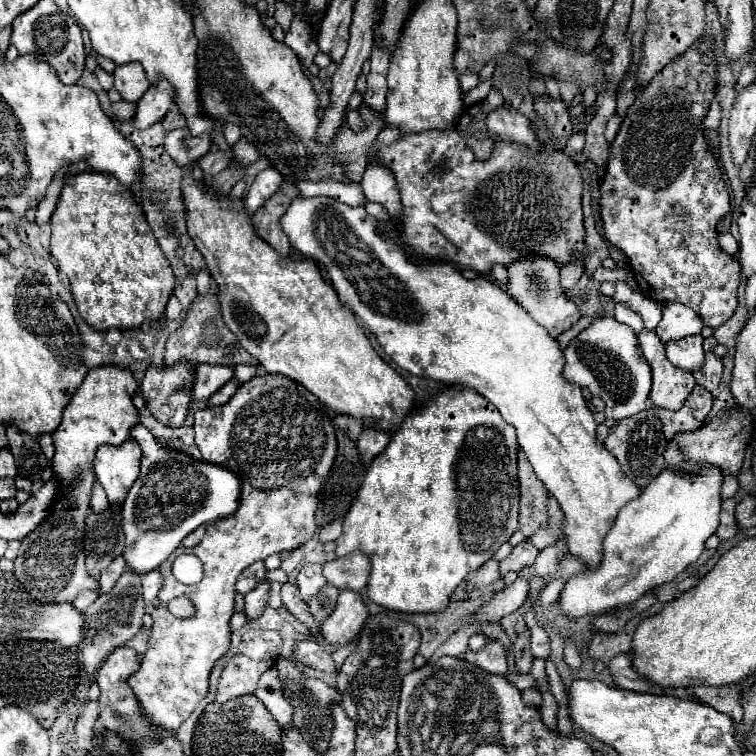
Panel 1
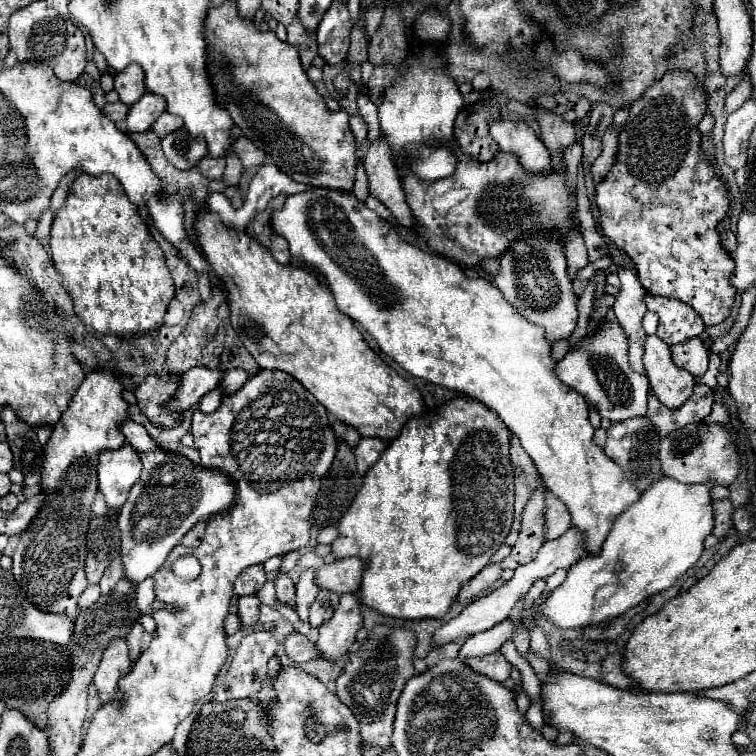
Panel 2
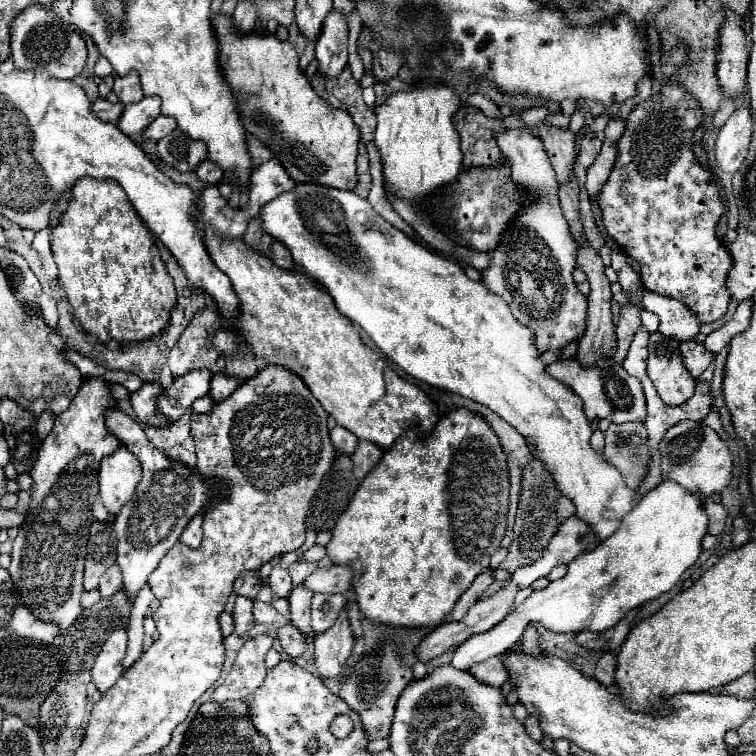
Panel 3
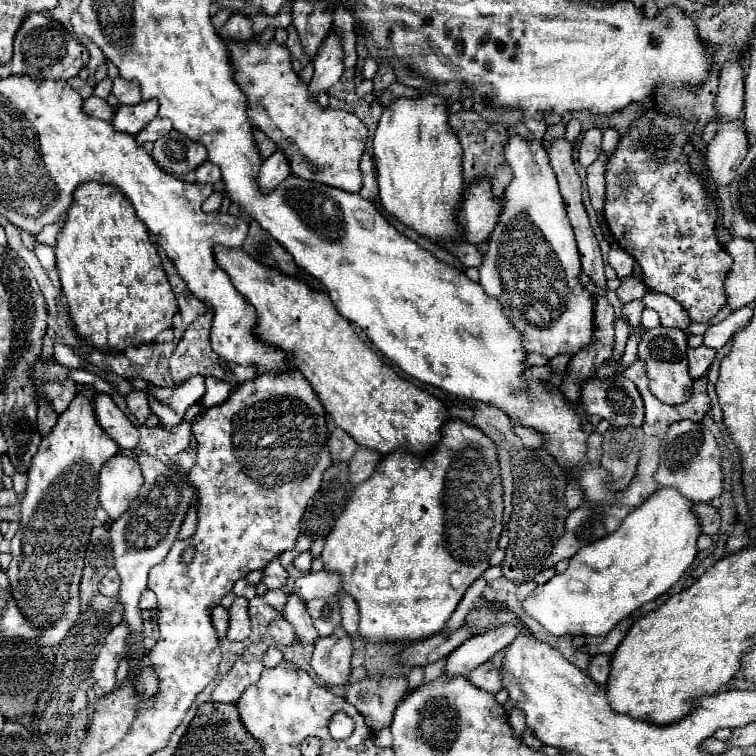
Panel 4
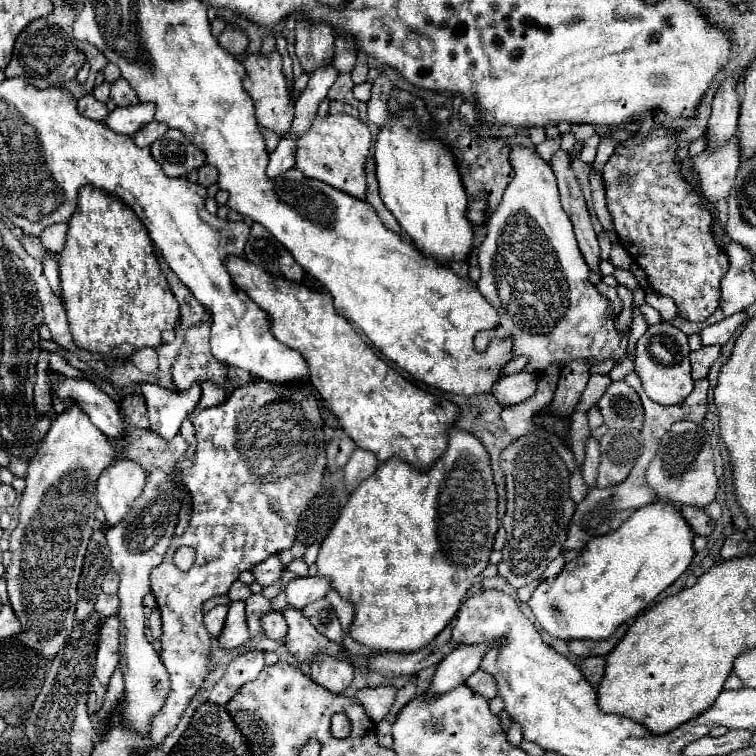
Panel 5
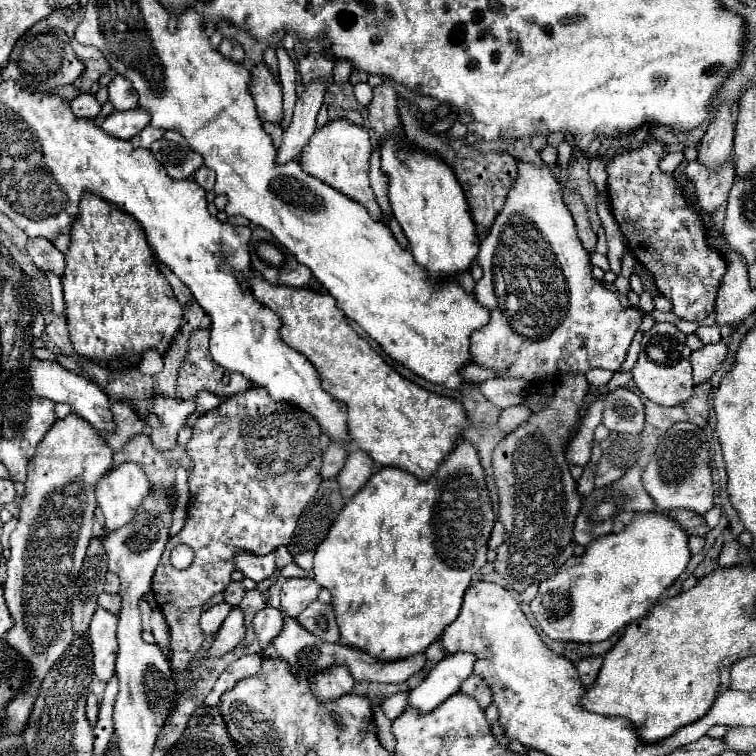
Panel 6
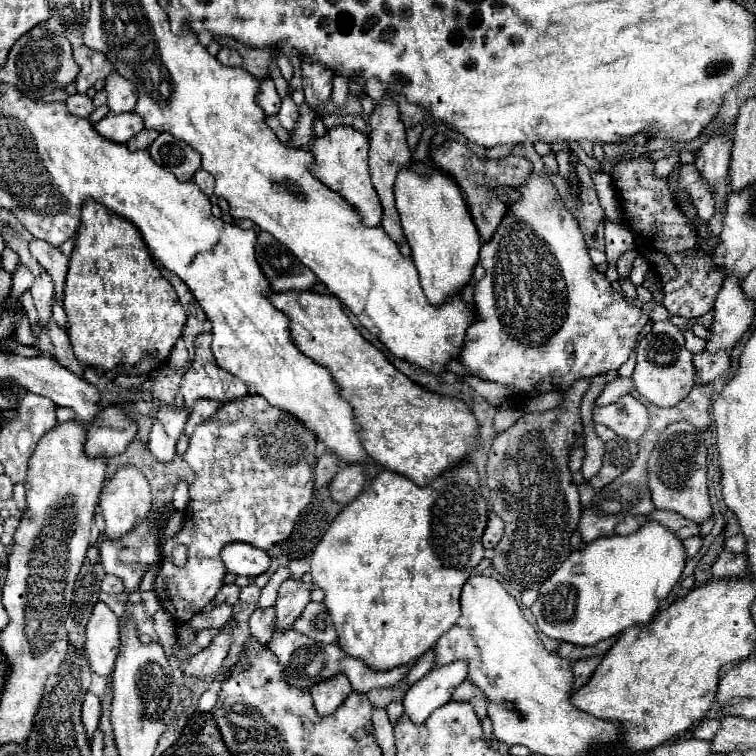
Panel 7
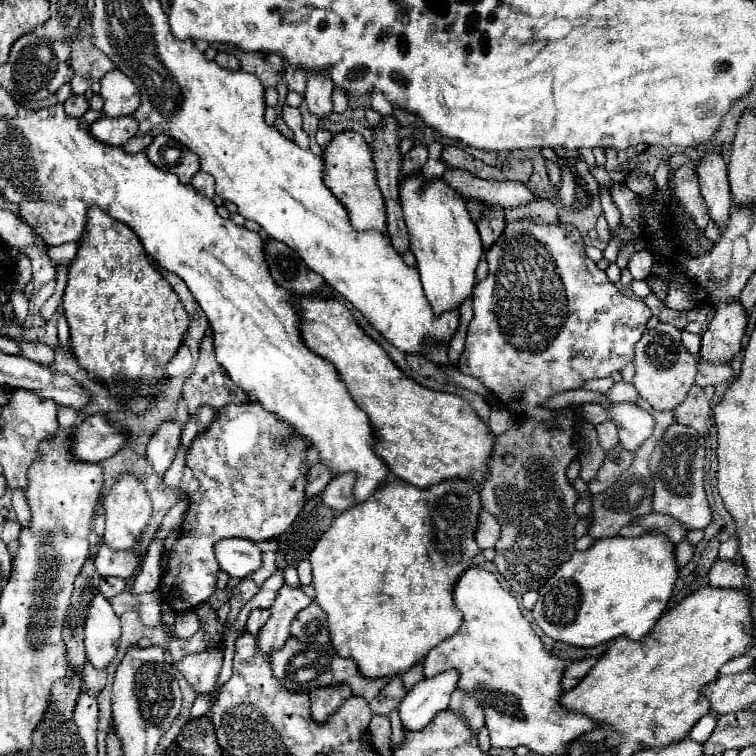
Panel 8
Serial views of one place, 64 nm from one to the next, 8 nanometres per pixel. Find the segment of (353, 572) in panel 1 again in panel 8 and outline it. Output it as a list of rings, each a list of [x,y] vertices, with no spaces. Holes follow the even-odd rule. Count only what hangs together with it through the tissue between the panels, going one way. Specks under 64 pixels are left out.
[[[284,584],[278,590],[276,600],[270,608],[272,616],[256,636],[262,654],[272,654],[274,650],[278,650],[278,646],[282,646],[282,642],[286,642],[286,638],[290,636],[290,624],[294,616],[300,610],[304,610],[310,602],[312,600],[302,592],[302,588],[292,588]]]

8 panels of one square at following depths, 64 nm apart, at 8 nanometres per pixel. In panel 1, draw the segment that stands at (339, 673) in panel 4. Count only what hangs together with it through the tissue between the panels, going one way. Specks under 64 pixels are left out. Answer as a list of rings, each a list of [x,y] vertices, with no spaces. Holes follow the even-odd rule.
[[[340,590],[336,610],[326,622],[322,622],[322,638],[336,646],[344,646],[360,632],[366,616],[368,608],[364,594],[354,590]]]

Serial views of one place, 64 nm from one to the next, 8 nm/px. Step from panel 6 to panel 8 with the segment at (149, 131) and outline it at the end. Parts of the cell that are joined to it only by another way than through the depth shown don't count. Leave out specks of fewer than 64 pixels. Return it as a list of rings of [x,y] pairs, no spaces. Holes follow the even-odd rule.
[[[136,134],[134,138],[130,138],[130,142],[124,144],[124,150],[128,154],[136,154],[136,152],[144,152],[150,144],[152,144],[154,136],[152,134]]]

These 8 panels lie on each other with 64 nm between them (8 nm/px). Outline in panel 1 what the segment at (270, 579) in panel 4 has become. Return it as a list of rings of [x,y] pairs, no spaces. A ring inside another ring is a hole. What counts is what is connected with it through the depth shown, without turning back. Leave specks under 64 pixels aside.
[[[286,582],[282,586],[282,602],[286,606],[286,610],[296,618],[300,620],[312,634],[318,634],[320,632],[320,624],[314,620],[308,604],[300,598],[300,592],[296,586],[292,586],[290,582]]]

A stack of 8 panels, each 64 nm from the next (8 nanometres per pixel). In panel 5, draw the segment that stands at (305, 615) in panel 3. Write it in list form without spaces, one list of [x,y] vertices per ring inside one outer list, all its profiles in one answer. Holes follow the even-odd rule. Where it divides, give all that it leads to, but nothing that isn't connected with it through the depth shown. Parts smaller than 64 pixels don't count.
[[[286,606],[282,614],[288,622],[286,646],[288,646],[288,652],[296,660],[300,660],[300,662],[308,660],[310,662],[318,652],[328,654],[328,656],[340,656],[342,654],[342,646],[322,638],[322,634],[318,634],[318,630],[310,624],[310,620],[302,614],[302,610],[298,610],[294,606]]]

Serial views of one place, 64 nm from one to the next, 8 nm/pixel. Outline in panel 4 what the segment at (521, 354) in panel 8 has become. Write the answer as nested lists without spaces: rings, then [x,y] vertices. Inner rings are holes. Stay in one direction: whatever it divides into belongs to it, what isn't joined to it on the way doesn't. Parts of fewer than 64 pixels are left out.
[[[520,136],[508,138],[504,146],[506,160],[514,172],[512,182],[504,194],[504,208],[500,220],[494,228],[492,238],[486,244],[484,262],[480,266],[480,286],[492,298],[502,302],[506,316],[522,330],[524,346],[528,352],[544,354],[554,358],[564,352],[578,352],[584,344],[590,342],[594,326],[594,296],[580,284],[578,274],[580,258],[576,250],[574,232],[564,210],[564,200],[560,196],[556,174],[548,162],[548,154],[542,146],[542,140],[526,140]]]

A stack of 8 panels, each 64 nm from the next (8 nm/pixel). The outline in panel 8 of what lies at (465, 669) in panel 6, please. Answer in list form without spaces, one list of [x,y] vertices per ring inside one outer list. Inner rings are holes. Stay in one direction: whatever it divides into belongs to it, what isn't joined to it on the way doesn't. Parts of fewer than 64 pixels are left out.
[[[446,670],[432,678],[422,678],[400,702],[404,730],[422,730],[438,712],[448,710],[450,694],[458,684],[458,670]]]

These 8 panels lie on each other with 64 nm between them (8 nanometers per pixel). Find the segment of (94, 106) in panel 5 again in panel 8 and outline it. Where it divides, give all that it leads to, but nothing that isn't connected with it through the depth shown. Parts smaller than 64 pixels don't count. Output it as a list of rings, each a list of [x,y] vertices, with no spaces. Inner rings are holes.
[[[70,96],[66,102],[64,102],[64,108],[66,108],[66,114],[70,114],[70,116],[74,116],[74,118],[80,118],[80,116],[84,116],[86,112],[88,112],[88,108],[90,108],[90,104],[88,104],[88,100],[84,98],[84,96]]]

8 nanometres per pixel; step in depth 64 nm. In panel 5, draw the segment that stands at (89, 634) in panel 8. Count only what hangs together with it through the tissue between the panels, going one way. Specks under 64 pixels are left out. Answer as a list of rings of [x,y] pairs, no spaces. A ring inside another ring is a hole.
[[[116,616],[102,618],[100,646],[98,646],[98,654],[96,654],[96,666],[94,666],[94,674],[102,686],[108,686],[110,676],[116,670],[118,660],[120,660],[118,630],[120,630],[120,622]]]

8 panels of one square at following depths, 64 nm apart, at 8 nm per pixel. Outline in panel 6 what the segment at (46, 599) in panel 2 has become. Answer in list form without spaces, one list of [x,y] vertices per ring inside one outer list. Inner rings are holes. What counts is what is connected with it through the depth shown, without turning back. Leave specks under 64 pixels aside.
[[[76,412],[68,414],[66,418],[58,418],[52,428],[46,432],[42,442],[36,448],[36,454],[32,458],[32,464],[28,464],[28,480],[26,480],[26,492],[20,502],[20,516],[16,530],[10,534],[10,550],[12,556],[8,560],[8,576],[4,582],[4,596],[6,604],[10,608],[10,614],[14,618],[14,628],[8,632],[6,642],[10,646],[16,646],[16,650],[34,666],[34,682],[26,686],[22,694],[16,694],[14,702],[8,706],[8,716],[4,720],[4,730],[22,734],[34,704],[34,698],[38,696],[40,682],[48,674],[48,670],[54,666],[54,662],[64,654],[64,650],[70,646],[74,632],[72,632],[72,600],[74,600],[74,588],[76,580],[82,568],[82,560],[86,556],[88,542],[92,538],[92,520],[96,510],[96,496],[94,486],[112,468],[112,450],[98,430],[94,430],[82,416]]]

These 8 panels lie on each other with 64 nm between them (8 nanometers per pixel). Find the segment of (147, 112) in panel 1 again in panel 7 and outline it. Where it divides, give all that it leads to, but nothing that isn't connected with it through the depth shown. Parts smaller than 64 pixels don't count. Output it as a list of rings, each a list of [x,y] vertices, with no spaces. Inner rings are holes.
[[[126,112],[126,114],[108,114],[106,118],[102,118],[96,124],[96,130],[114,142],[128,142],[128,138],[132,138],[134,134],[138,134],[144,128],[142,118],[136,112]]]

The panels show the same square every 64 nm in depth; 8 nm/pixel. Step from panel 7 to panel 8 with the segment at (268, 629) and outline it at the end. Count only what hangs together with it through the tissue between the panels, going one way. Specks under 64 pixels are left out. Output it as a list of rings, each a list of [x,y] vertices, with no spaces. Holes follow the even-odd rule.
[[[252,610],[250,616],[248,616],[248,624],[246,624],[246,630],[250,634],[258,634],[260,628],[266,624],[266,620],[270,618],[270,610]]]

